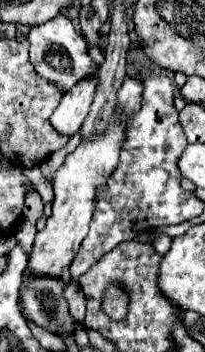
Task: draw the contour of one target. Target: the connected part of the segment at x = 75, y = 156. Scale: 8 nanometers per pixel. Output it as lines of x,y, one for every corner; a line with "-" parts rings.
138,74
126,76
118,94
116,94
116,108
110,116
106,128
102,132
92,134
92,138
82,140
82,144
66,156
64,164
56,170
52,186
54,186
54,204
52,204
52,218
48,218
46,228
36,234
34,248
28,260
28,270
36,276
60,276
62,268
68,266
82,240
88,234
88,226
92,214
96,210
98,190
106,188
106,180
112,176
112,170
118,166
118,156
122,150
122,142
126,140
126,118
136,114
142,104
142,78

